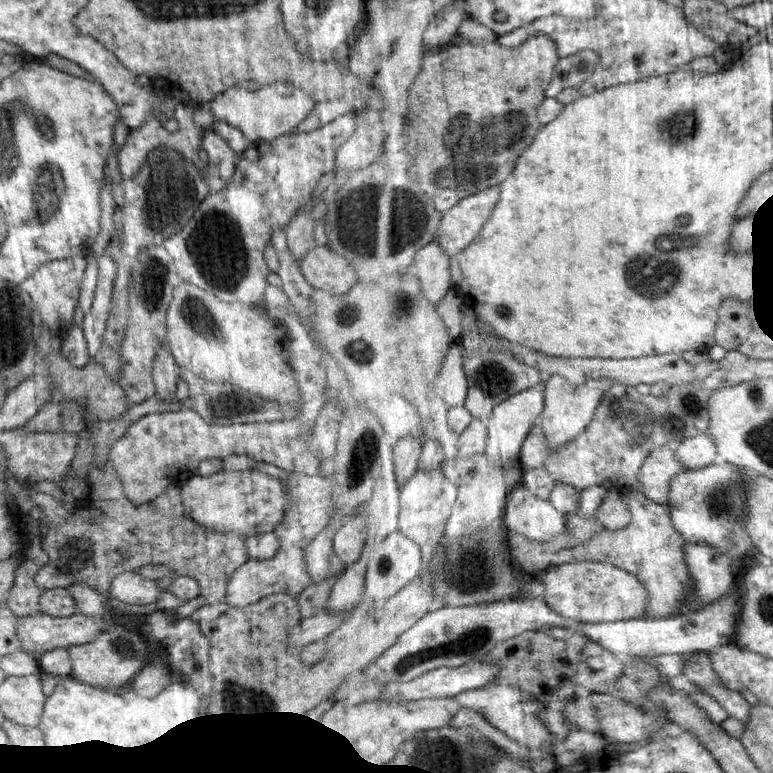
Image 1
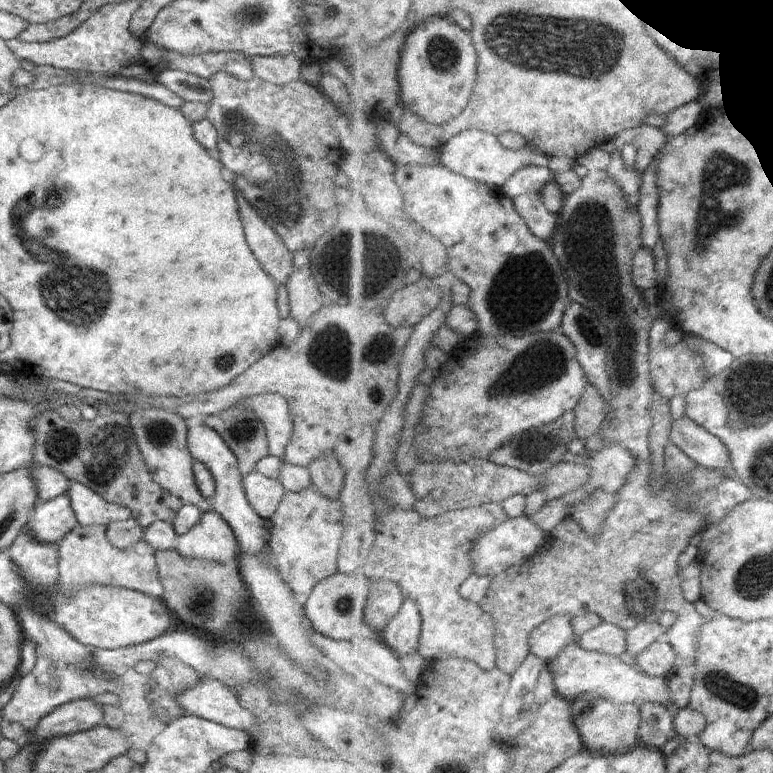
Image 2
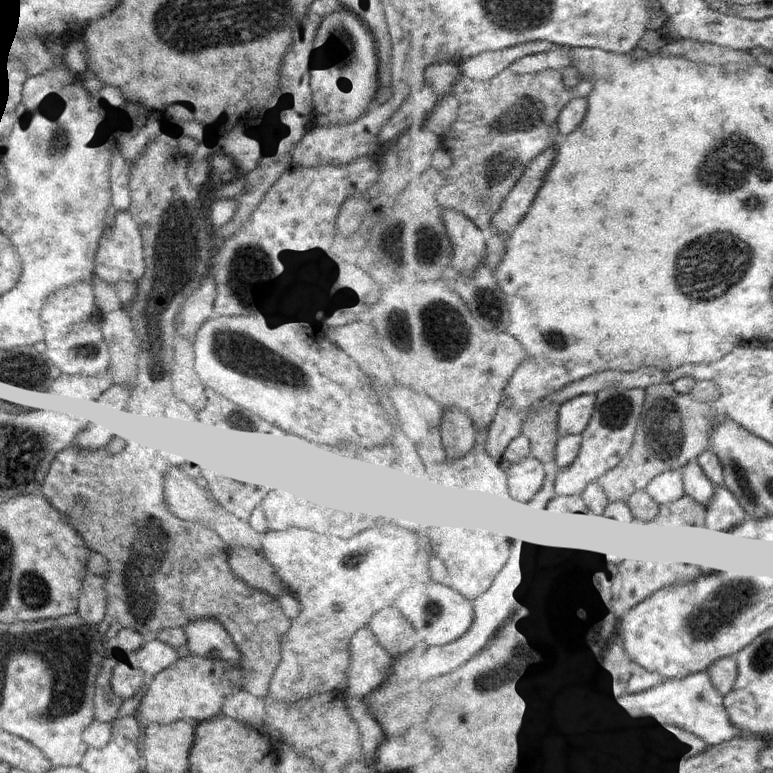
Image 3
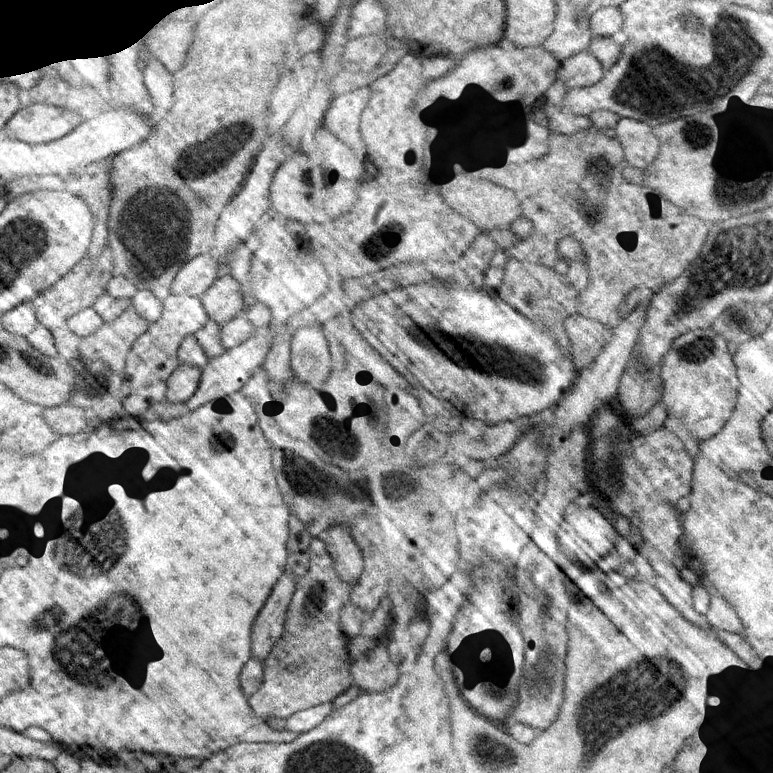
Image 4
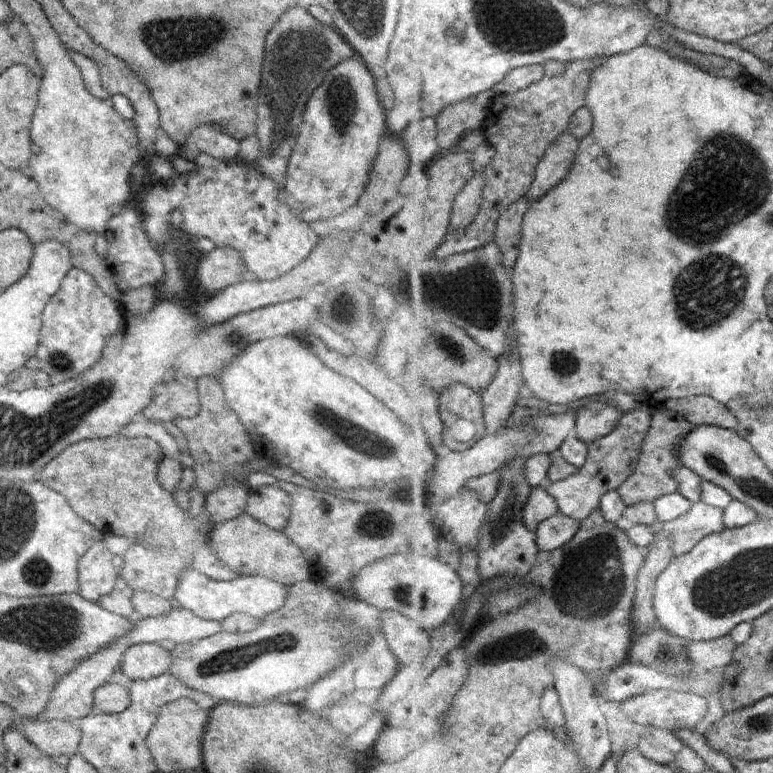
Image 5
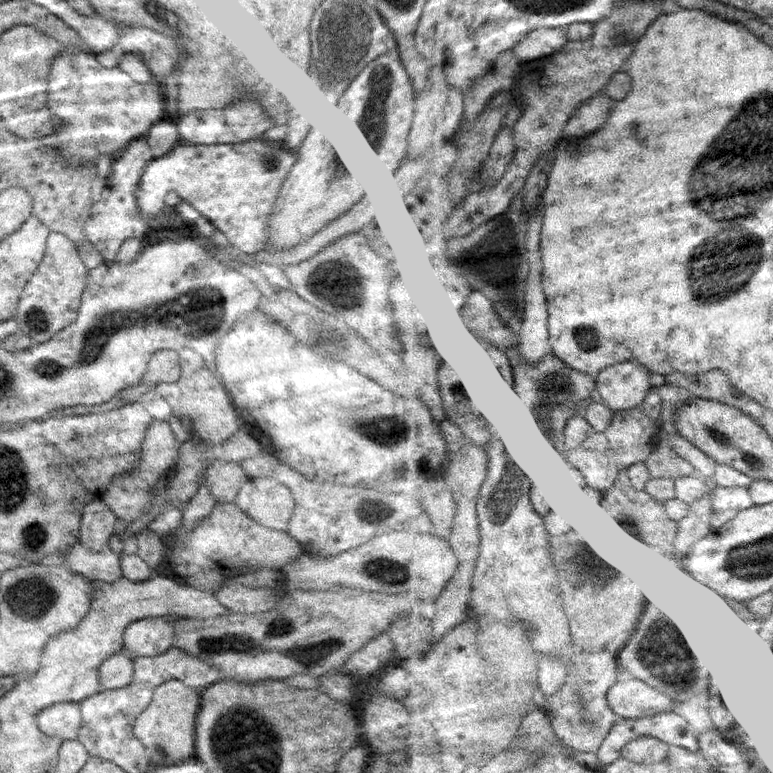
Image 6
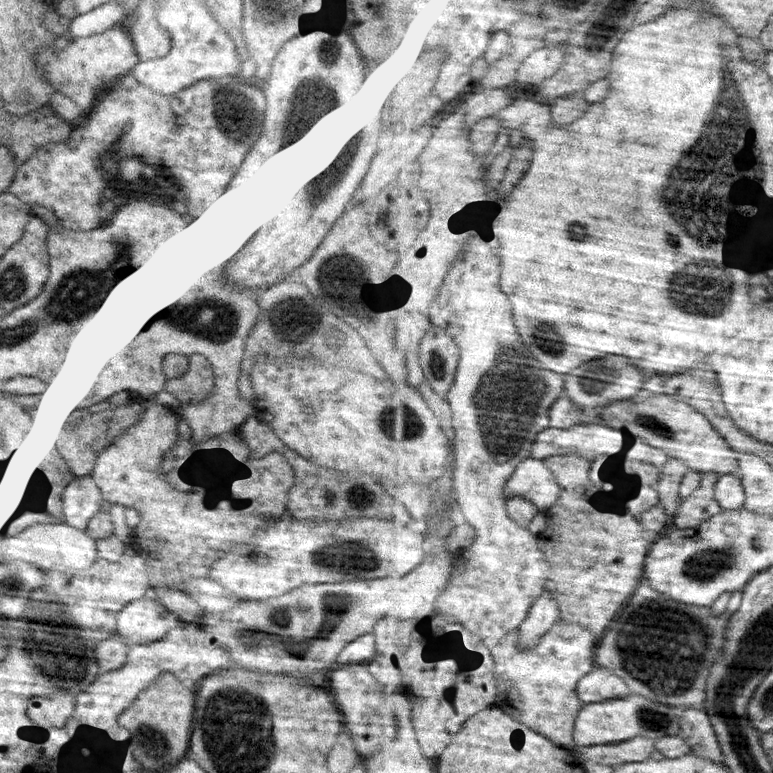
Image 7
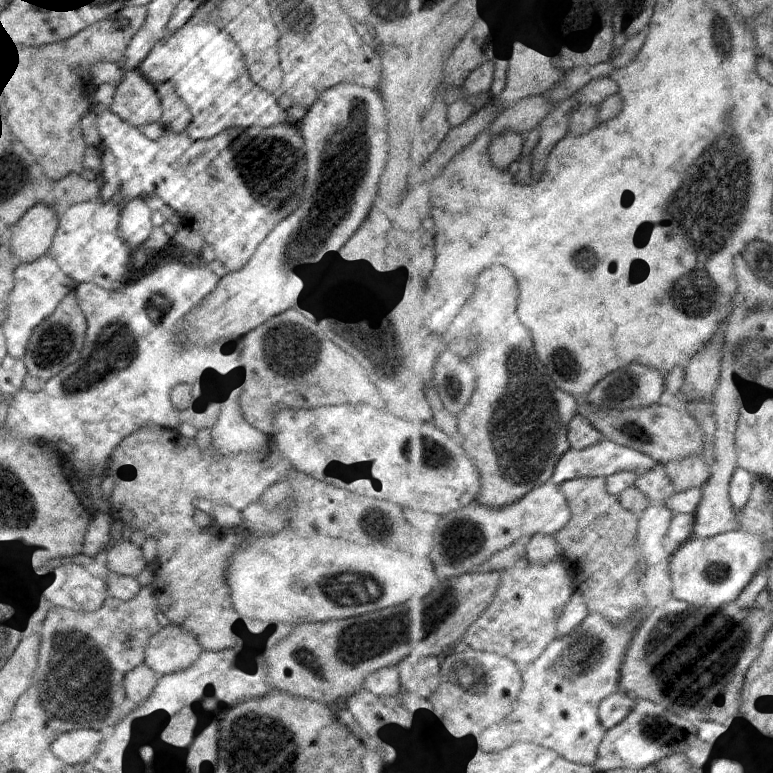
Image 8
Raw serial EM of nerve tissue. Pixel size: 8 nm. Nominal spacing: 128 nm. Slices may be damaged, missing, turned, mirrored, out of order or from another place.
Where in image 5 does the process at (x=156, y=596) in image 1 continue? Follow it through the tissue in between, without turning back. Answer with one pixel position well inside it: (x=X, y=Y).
(x=24, y=645)

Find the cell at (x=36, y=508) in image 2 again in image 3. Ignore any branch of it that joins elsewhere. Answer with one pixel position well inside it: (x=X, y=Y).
(x=698, y=486)

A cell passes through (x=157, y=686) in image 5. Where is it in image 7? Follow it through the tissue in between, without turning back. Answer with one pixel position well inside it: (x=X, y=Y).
(x=190, y=652)

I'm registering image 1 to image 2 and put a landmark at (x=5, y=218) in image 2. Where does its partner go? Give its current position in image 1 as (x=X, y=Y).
(x=736, y=211)

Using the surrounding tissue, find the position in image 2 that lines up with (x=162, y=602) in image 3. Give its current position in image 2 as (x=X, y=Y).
(x=611, y=585)

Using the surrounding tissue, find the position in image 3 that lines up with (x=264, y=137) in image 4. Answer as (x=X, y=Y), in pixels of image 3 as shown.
(x=466, y=665)

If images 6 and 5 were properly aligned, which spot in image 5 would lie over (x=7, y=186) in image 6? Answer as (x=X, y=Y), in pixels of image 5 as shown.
(x=13, y=224)

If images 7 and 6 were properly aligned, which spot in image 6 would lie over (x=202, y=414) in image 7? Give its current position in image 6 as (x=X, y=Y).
(x=200, y=422)

